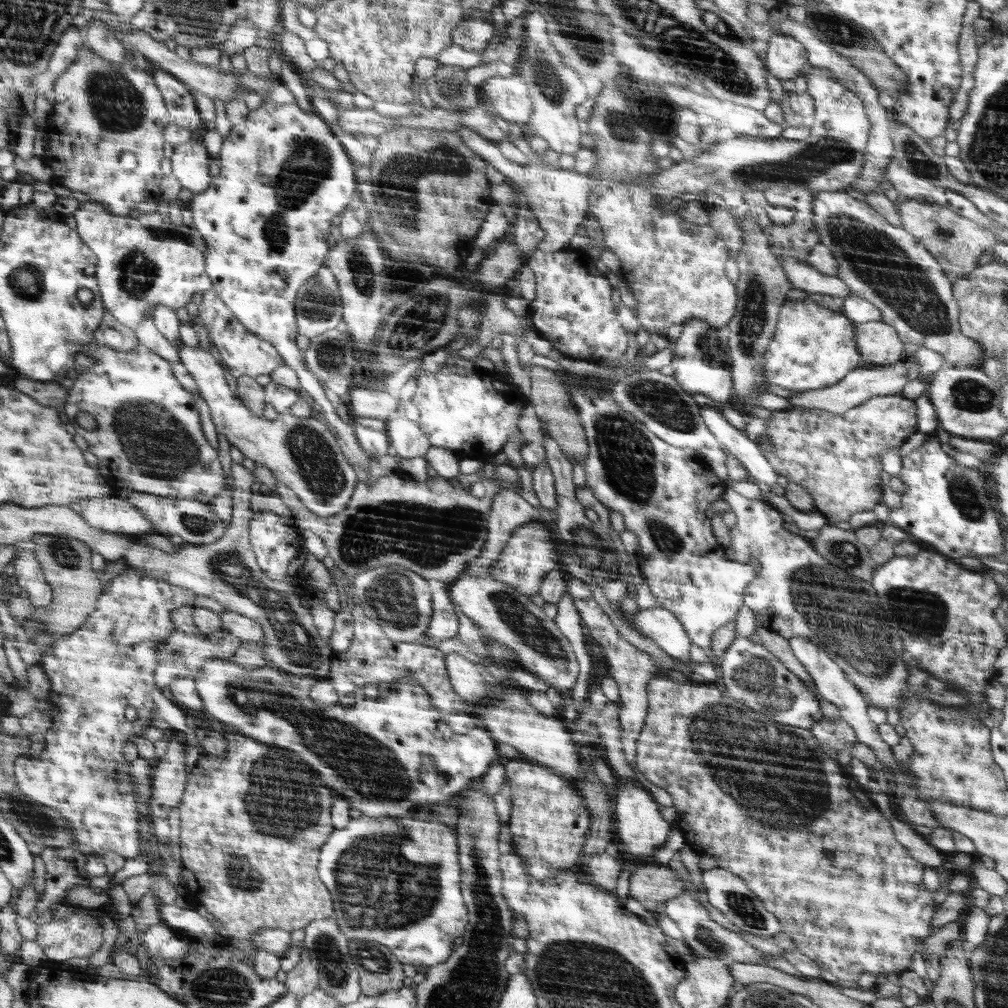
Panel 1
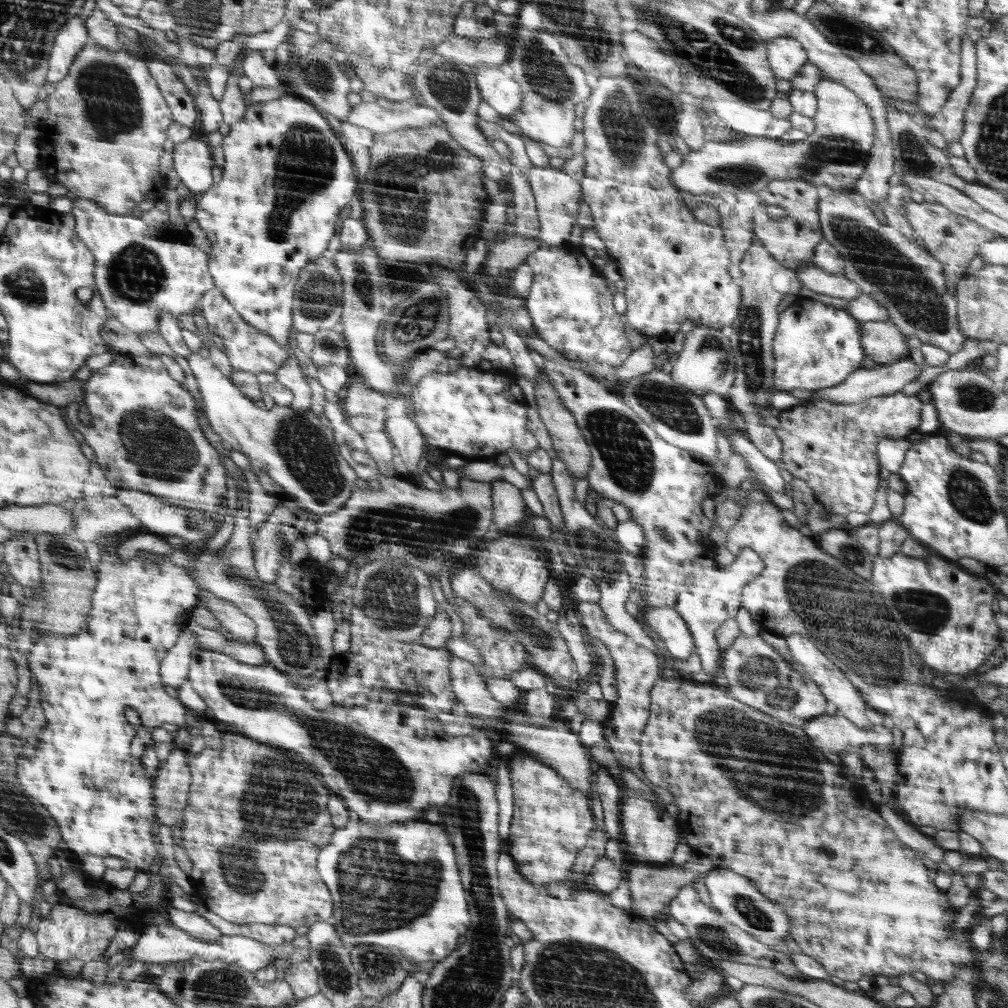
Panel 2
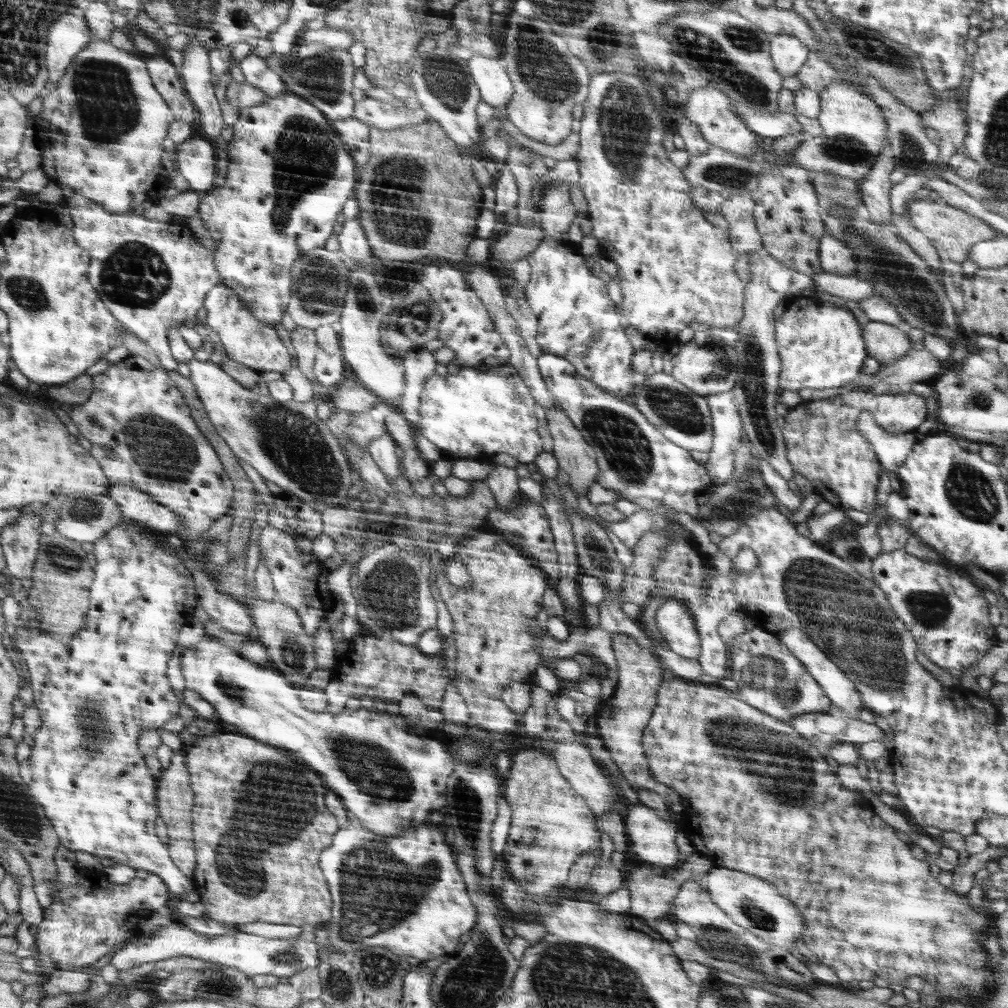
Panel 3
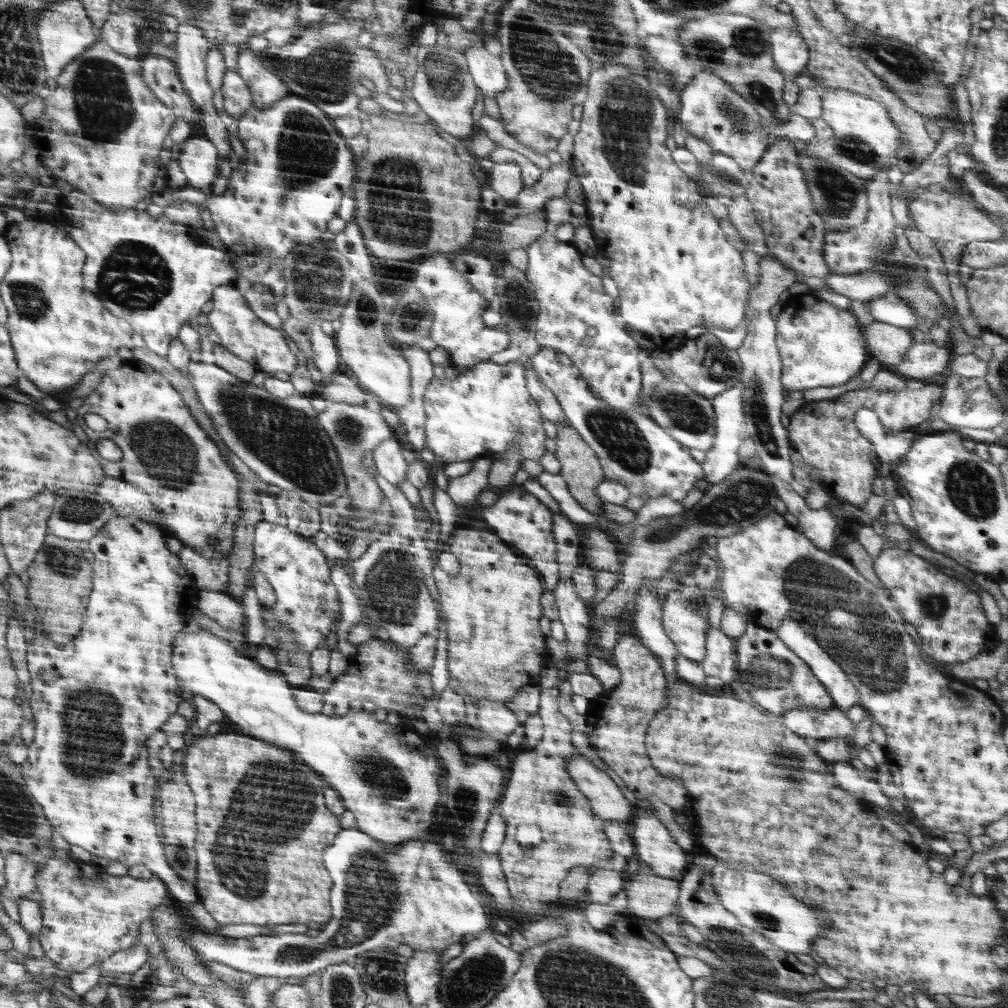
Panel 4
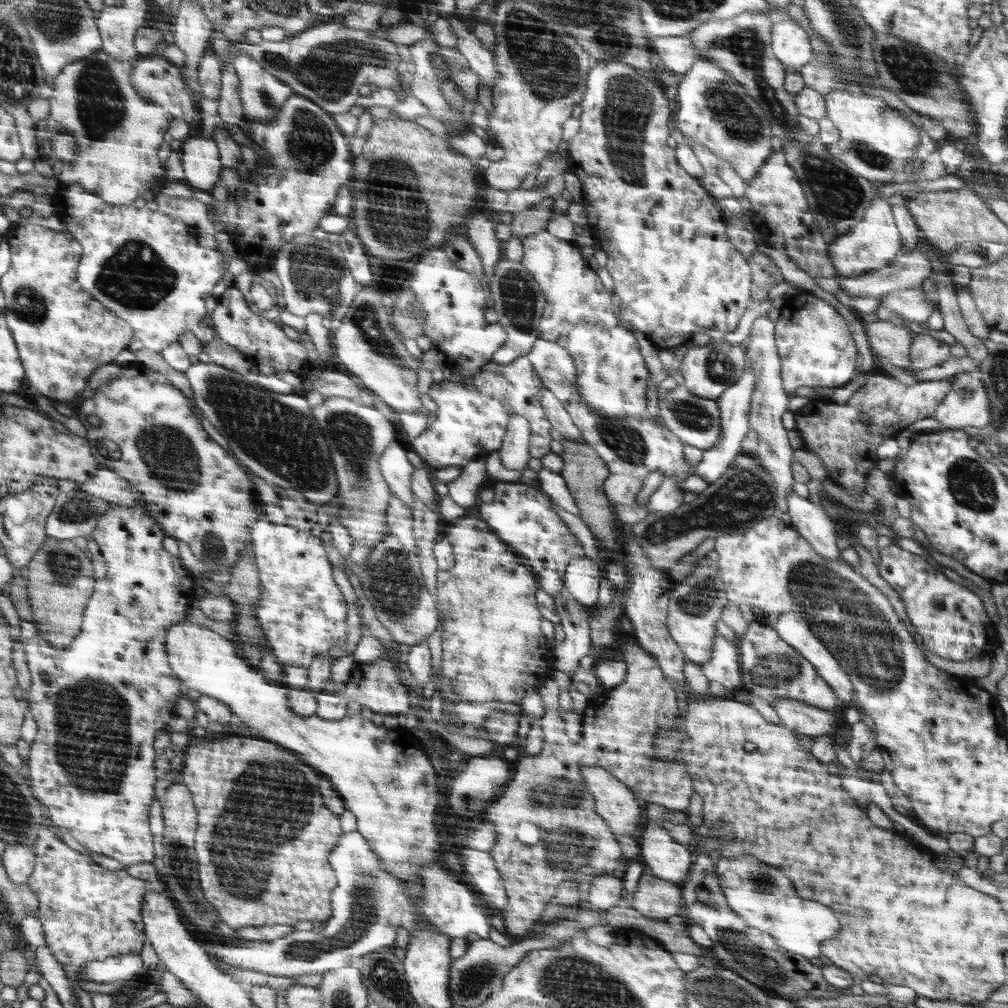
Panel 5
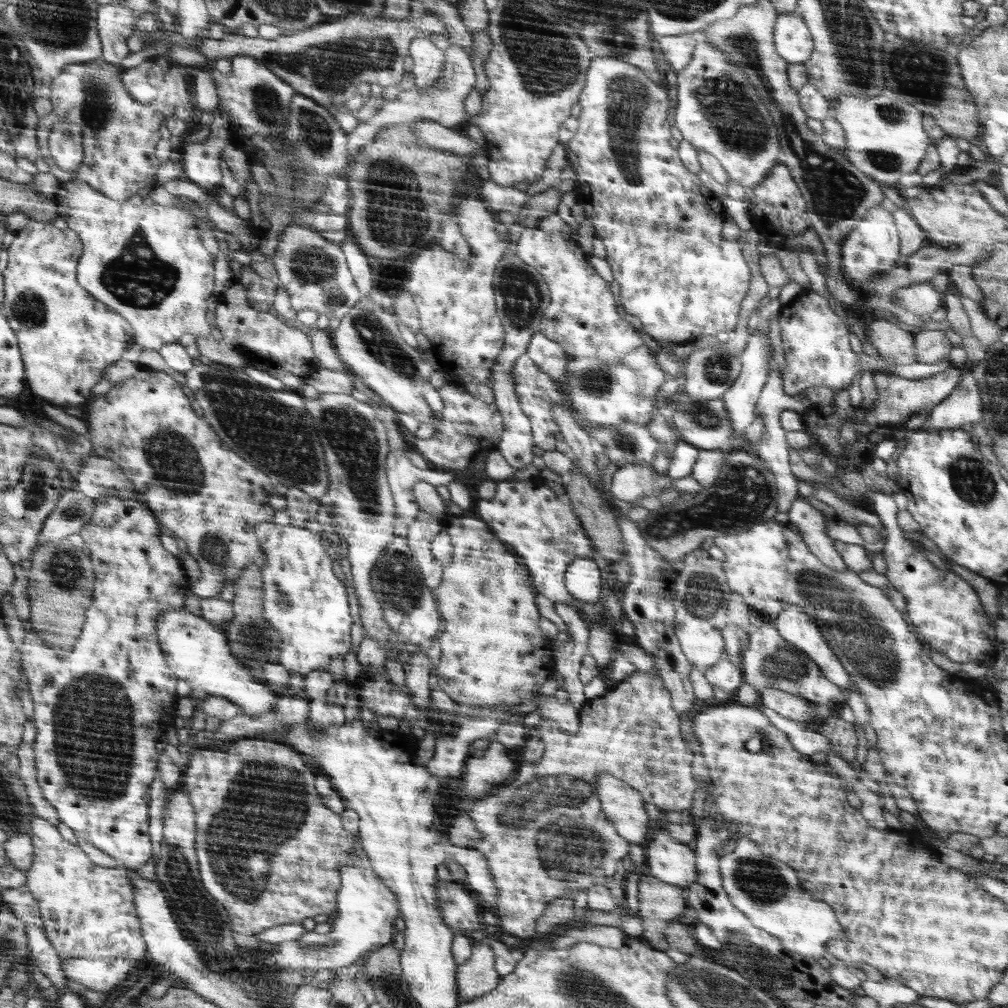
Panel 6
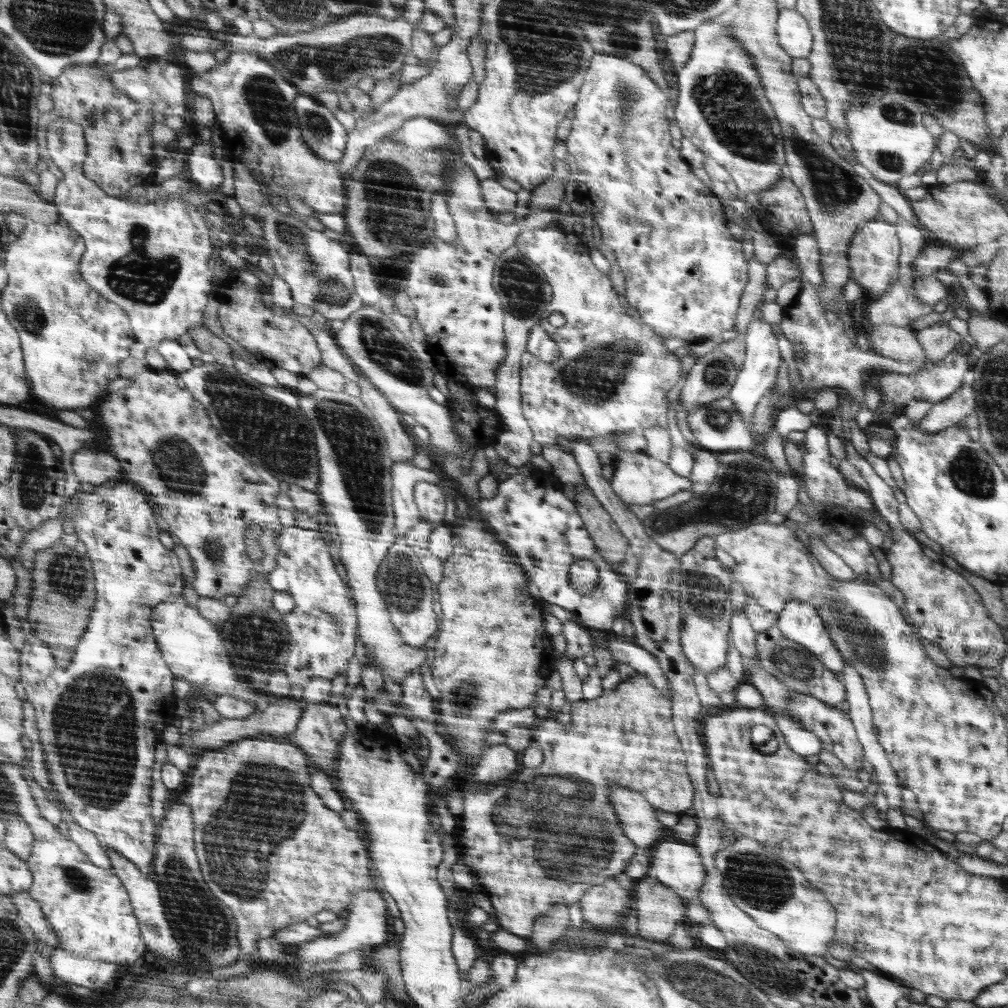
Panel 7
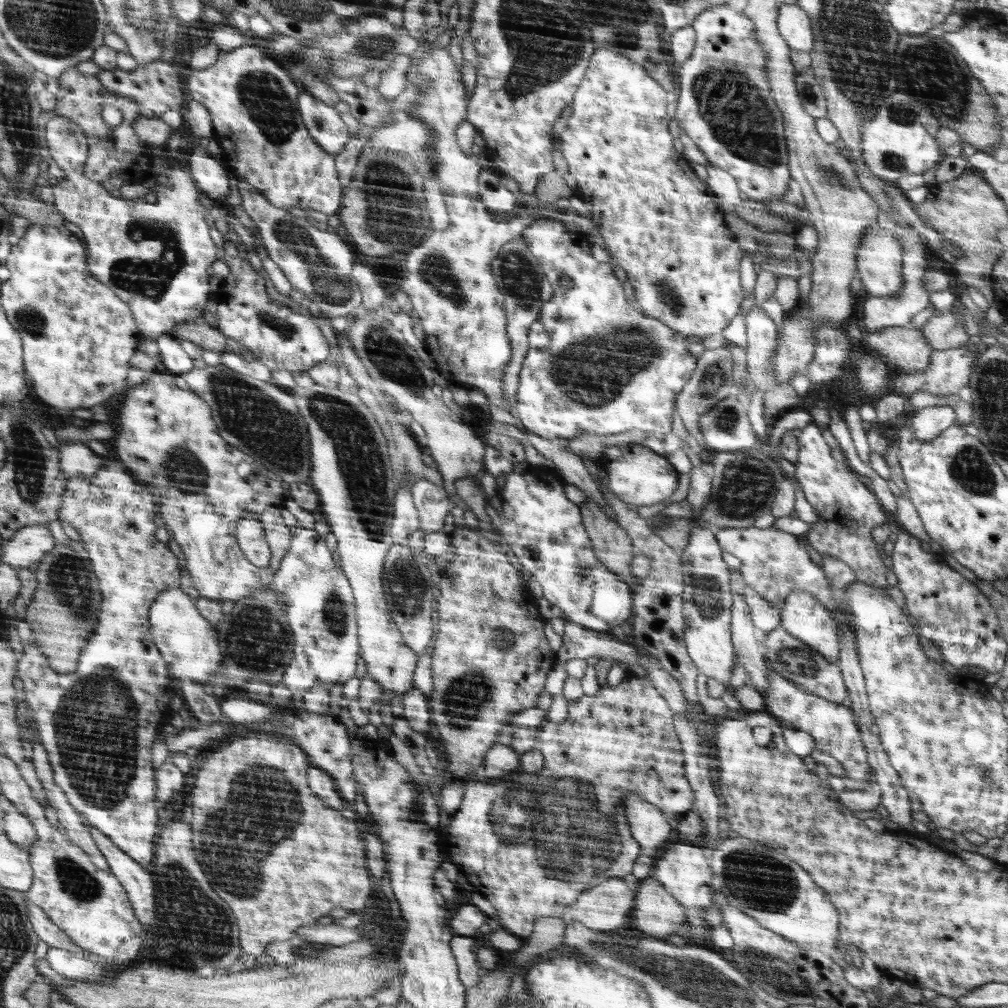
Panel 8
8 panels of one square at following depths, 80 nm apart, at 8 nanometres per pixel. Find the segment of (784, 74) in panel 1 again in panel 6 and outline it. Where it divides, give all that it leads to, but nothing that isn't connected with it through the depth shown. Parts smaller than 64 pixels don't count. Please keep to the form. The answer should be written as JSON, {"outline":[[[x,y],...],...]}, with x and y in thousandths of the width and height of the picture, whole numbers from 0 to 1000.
{"outline":[[[792,11],[772,16],[767,41],[769,51],[784,63],[799,63],[805,57],[806,35]]]}

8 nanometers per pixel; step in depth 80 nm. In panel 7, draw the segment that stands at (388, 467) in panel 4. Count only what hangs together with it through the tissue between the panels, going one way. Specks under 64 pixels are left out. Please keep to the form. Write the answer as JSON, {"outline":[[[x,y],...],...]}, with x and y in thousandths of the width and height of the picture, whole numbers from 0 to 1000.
{"outline":[[[405,457],[390,458],[389,479],[390,479],[390,507],[393,512],[393,530],[401,532],[415,517],[419,516],[414,500],[411,498],[411,483],[415,478],[427,478],[437,481],[440,478],[438,472],[427,467],[427,465],[419,465],[413,463]]]}

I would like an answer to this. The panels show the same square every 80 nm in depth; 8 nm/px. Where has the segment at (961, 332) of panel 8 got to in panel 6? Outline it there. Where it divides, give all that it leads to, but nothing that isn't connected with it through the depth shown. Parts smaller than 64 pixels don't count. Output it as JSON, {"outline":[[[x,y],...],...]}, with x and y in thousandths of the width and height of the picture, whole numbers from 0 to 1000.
{"outline":[[[915,327],[906,336],[910,359],[924,361],[940,357],[944,341],[935,327]]]}

